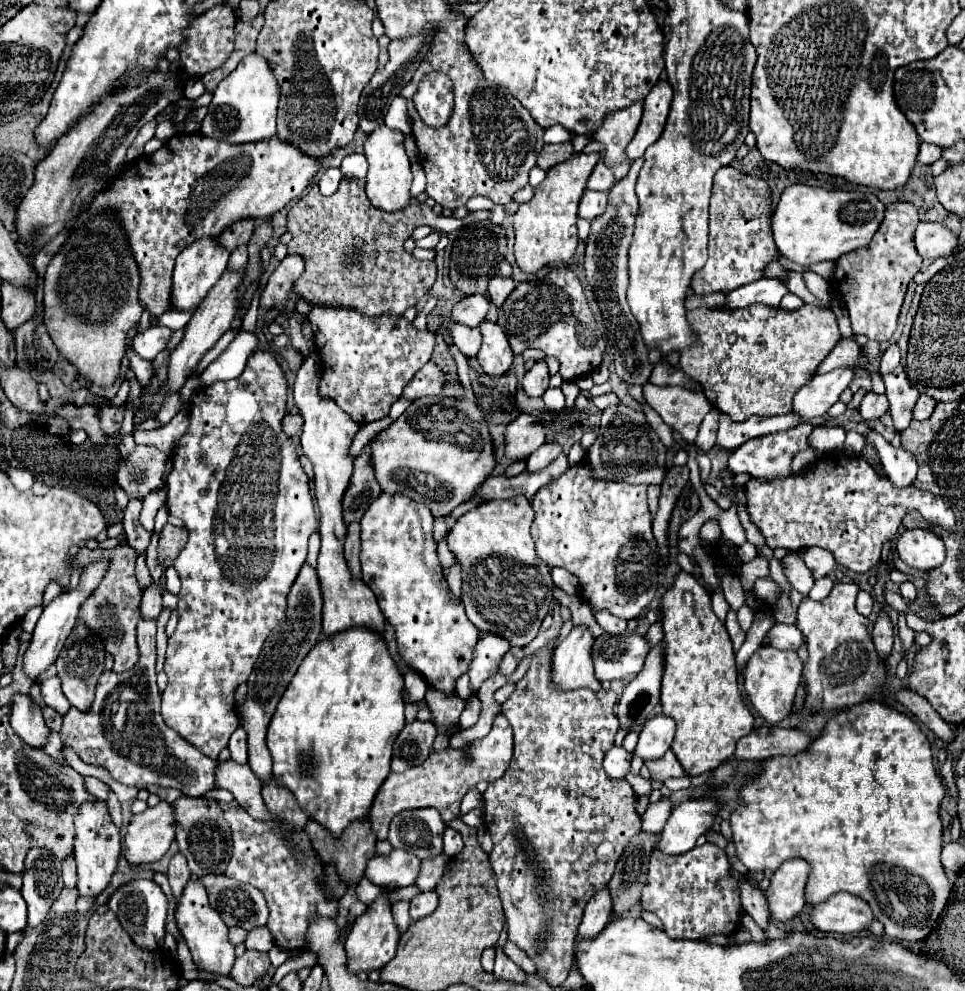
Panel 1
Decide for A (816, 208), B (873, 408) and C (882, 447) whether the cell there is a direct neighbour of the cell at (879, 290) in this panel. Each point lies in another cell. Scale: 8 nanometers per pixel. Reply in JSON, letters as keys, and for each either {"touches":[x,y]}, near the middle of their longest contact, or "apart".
{"A":{"touches":[869,240]},"B":"apart","C":"apart"}

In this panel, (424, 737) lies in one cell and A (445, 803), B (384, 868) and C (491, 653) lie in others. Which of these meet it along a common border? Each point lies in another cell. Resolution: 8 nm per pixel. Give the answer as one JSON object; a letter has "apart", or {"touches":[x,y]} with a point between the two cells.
{"A":{"touches":[412,765]},"B":"apart","C":"apart"}

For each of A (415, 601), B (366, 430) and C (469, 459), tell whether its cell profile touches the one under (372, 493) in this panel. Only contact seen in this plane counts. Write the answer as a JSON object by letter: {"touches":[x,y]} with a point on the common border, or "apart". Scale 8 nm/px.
{"A":{"touches":[368,507]},"B":{"touches":[360,453]},"C":{"touches":[373,470]}}

